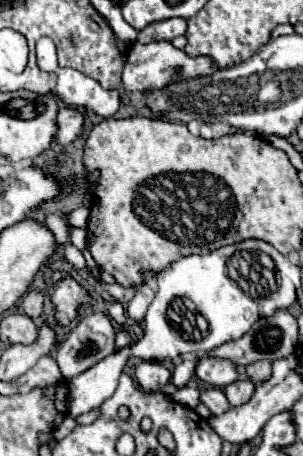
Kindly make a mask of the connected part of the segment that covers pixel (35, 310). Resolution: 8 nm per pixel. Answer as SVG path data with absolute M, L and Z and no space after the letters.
M31 290L23 296L23 310L29 318L37 318L43 312L43 292Z

